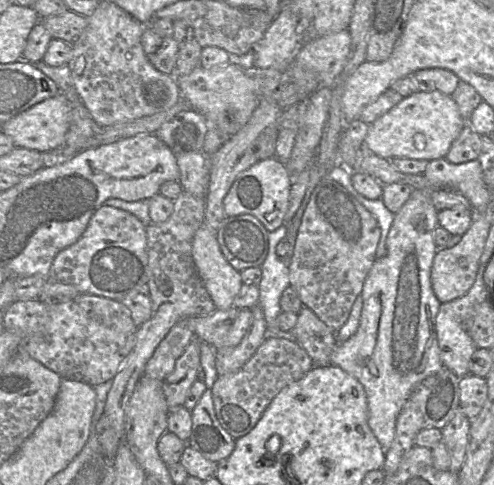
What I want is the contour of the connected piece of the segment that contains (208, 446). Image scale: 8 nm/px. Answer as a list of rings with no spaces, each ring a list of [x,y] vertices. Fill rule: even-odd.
[[[210,389],[204,392],[191,415],[192,429],[187,445],[215,464],[229,457],[236,440],[219,424]]]

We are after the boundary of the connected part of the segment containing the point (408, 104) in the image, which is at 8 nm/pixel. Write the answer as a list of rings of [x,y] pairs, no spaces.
[[[418,91],[403,98],[401,102],[371,123],[364,142],[381,158],[432,161],[446,157],[452,143],[466,124],[458,105],[451,96],[440,91]]]

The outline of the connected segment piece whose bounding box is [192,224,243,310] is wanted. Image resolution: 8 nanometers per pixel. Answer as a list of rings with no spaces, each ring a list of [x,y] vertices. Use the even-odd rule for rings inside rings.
[[[206,224],[201,225],[195,232],[192,241],[192,257],[198,275],[213,300],[216,309],[228,310],[232,308],[234,298],[243,285],[241,274],[231,266],[223,255],[217,240],[217,232],[212,231]]]

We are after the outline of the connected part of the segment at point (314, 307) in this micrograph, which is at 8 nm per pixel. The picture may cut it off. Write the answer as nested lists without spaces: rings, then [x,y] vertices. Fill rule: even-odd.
[[[323,177],[318,182],[300,222],[289,263],[289,280],[304,307],[311,309],[333,332],[345,324],[355,300],[362,292],[365,279],[376,260],[380,236],[376,218],[346,188],[329,177]]]

